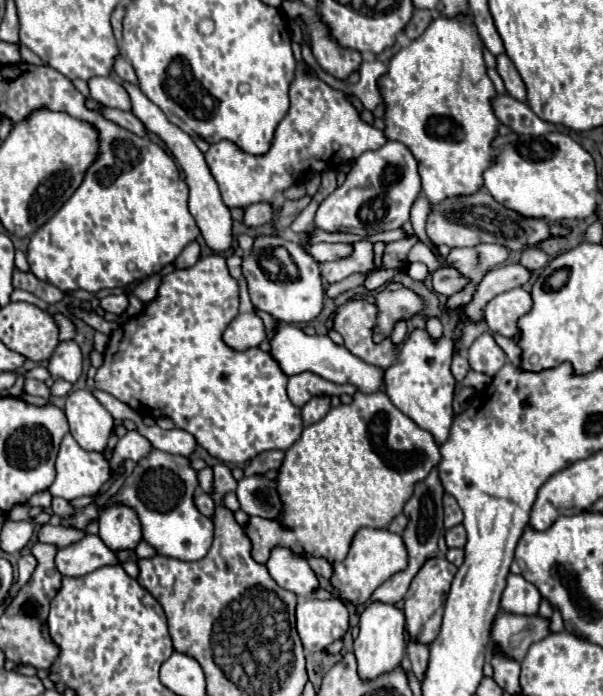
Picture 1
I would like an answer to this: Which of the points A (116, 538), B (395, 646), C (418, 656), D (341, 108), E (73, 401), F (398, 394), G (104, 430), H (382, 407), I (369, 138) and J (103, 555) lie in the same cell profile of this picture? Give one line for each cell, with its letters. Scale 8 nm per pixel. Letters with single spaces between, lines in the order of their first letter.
A
B
C
D I
E G
F
H
J

